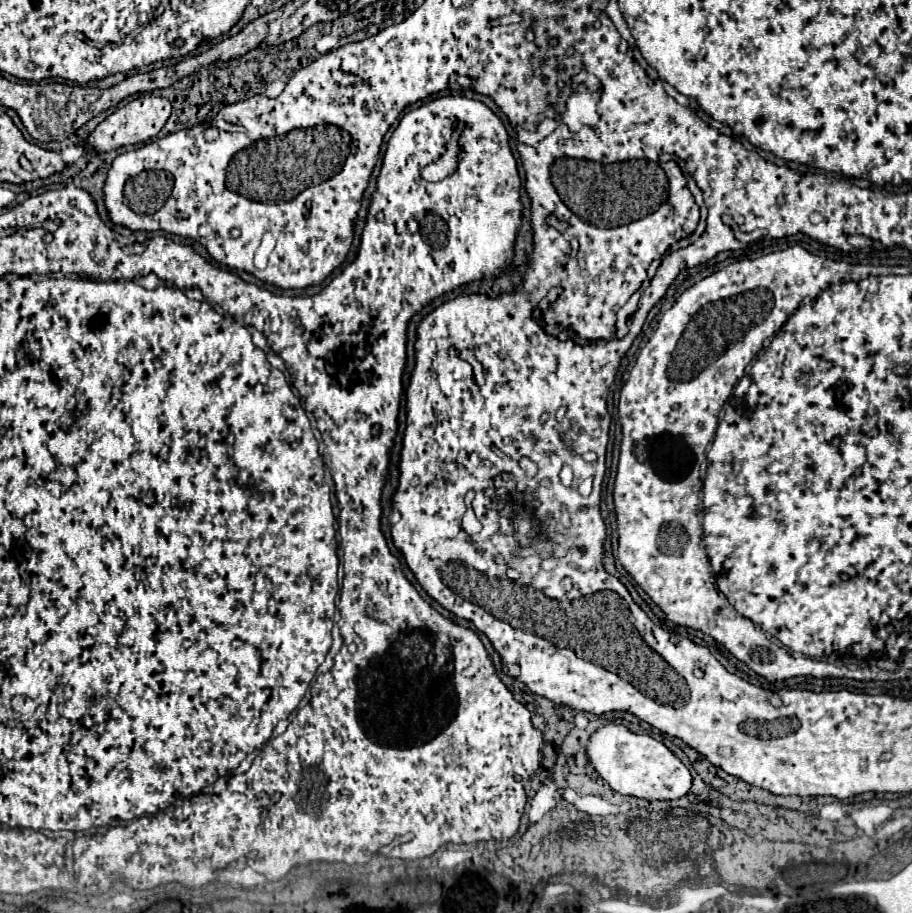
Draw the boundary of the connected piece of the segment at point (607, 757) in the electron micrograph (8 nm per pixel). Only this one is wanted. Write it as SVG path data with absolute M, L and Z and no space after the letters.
M624 725L600 727L588 743L588 757L600 777L620 795L642 797L648 801L672 801L690 791L692 777L688 767L662 743L650 735L636 735Z

